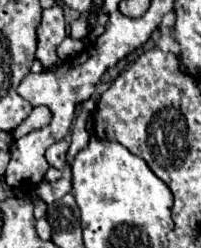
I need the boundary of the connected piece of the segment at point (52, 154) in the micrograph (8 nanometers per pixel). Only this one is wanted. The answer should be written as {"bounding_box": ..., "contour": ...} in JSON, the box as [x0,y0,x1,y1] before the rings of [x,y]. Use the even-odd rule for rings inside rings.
{"bounding_box":[45,139,68,169],"contour":[[[62,139],[62,141],[56,141],[52,143],[50,147],[45,152],[45,157],[56,169],[64,169],[64,159],[66,159],[66,151],[68,151],[68,143]]]}

